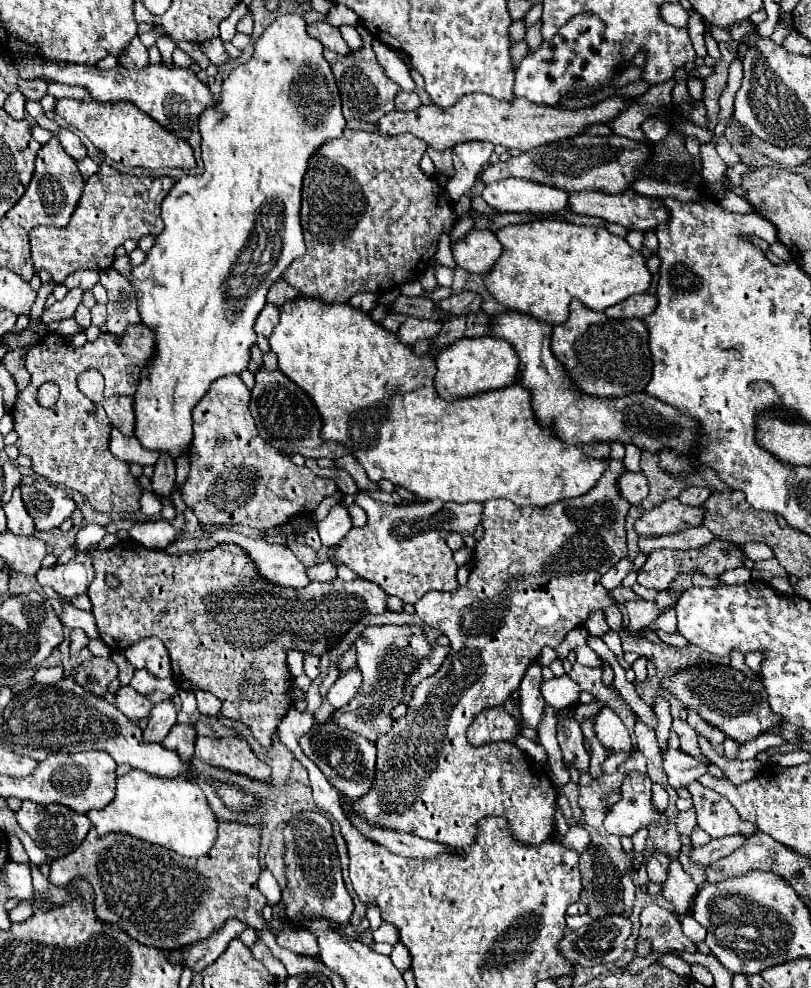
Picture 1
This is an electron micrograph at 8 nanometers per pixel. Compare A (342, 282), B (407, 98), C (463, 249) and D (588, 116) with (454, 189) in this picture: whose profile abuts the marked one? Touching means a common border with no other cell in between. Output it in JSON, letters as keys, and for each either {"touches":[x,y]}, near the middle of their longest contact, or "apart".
{"A":{"touches":[448,196]},"B":"apart","C":"apart","D":{"touches":[474,140]}}

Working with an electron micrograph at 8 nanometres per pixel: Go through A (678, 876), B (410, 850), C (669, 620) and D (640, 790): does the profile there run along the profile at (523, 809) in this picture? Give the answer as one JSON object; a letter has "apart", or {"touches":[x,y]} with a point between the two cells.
{"A":"apart","B":{"touches":[398,831]},"C":"apart","D":"apart"}

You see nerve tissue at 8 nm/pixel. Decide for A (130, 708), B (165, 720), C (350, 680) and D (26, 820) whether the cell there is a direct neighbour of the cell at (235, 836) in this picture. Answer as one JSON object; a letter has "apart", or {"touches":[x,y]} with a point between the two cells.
{"A":"apart","B":"apart","C":"apart","D":{"touches":[75,849]}}

